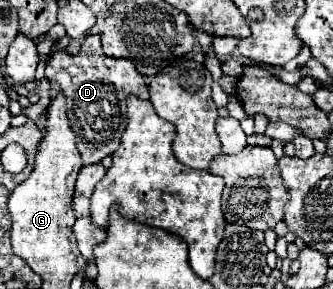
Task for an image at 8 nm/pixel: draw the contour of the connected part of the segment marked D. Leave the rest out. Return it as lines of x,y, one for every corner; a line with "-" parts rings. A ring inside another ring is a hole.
89,35
77,56
69,56
65,50
49,56
45,66
45,78
49,80
49,98
57,98
61,92
67,100
67,118
71,130
75,130
79,142
77,150
85,166
101,162
105,156
111,156
119,138
127,126
125,102
129,94
135,94
141,100
149,100
149,90
143,82
143,76
137,72
135,64
125,58
109,58
103,53
99,35

